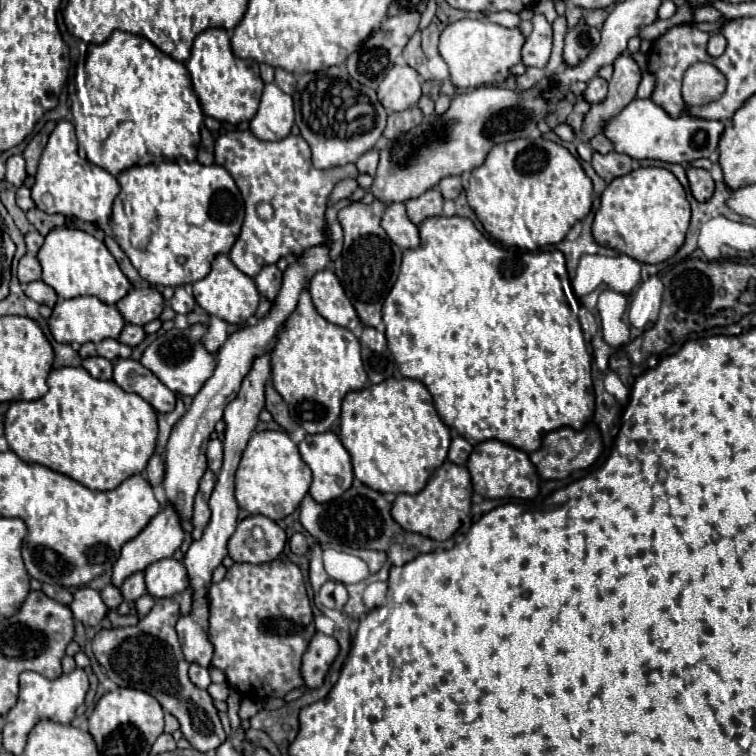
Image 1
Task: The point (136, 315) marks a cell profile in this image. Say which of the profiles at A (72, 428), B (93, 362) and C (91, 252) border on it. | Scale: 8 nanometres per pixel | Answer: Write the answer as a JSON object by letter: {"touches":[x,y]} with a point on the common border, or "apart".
{"A":"apart","B":"apart","C":{"touches":[124,295]}}

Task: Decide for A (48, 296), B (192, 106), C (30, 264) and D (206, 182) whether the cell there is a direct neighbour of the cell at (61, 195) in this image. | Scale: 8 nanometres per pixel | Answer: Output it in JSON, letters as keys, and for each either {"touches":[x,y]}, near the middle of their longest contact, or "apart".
{"A":"apart","B":{"touches":[86,157]},"C":"apart","D":{"touches":[114,199]}}

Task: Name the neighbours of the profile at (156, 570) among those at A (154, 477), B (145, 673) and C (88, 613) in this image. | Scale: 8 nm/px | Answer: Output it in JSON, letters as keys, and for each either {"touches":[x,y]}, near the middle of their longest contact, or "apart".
{"A":"apart","B":{"touches":[167,597]},"C":"apart"}

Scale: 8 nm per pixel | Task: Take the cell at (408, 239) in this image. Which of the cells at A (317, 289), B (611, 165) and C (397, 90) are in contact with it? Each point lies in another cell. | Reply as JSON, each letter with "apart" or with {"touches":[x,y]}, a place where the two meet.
{"A":"apart","B":"apart","C":"apart"}

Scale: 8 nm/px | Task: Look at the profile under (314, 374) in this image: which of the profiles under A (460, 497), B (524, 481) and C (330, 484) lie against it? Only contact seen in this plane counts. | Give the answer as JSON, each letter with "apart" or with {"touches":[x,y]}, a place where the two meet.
{"A":"apart","B":"apart","C":{"touches":[321,432]}}

